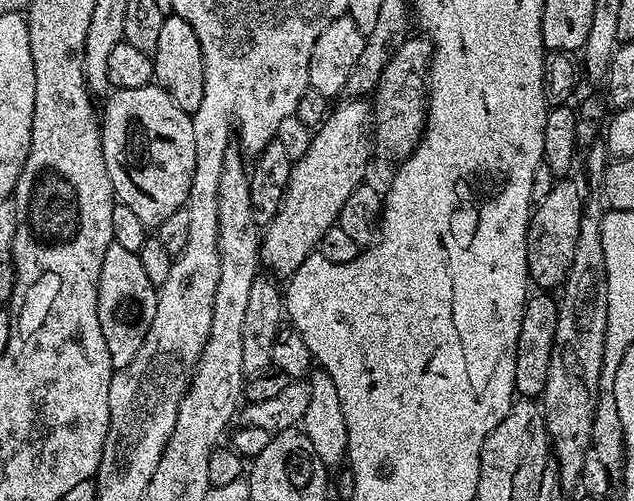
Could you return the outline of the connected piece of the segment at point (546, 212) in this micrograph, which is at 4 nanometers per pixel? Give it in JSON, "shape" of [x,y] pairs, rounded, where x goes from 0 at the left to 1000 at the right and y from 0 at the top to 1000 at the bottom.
{"shape":[[[899,359],[874,361],[863,399],[845,405],[834,431],[834,461],[831,463],[831,527],[834,529],[834,559],[842,573],[860,583],[872,583],[890,571],[891,553],[901,535],[901,519],[907,519],[907,479],[913,479],[913,439],[920,417],[916,379]]]}

